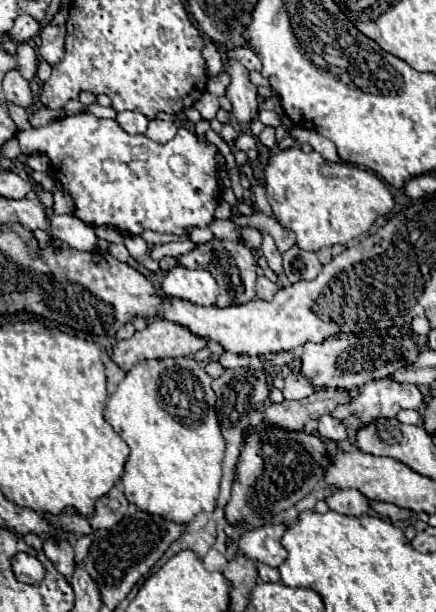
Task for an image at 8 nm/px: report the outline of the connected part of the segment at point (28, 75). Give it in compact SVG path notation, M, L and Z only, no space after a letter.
M20 43L16 49L16 61L18 61L18 69L22 73L24 79L28 79L34 85L34 77L36 77L36 65L38 65L38 57L36 51L28 45L28 43Z

